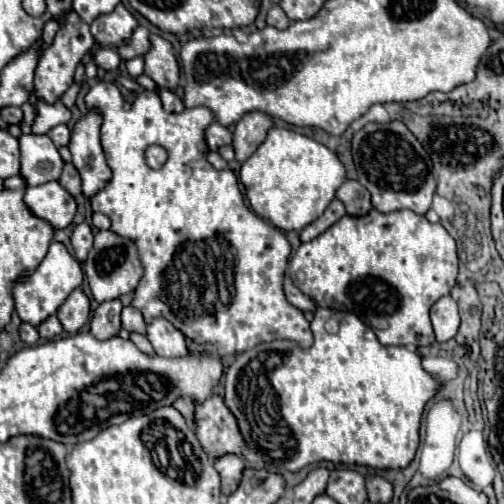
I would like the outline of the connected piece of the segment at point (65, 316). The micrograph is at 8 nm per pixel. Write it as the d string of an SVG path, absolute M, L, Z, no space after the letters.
M75 288L57 310L57 318L63 324L65 332L69 334L79 332L81 326L89 320L89 316L91 316L91 304L81 288Z

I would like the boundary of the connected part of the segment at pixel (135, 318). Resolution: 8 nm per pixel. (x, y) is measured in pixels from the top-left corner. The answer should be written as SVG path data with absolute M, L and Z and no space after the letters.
M125 306L121 312L121 324L123 328L127 328L129 332L141 332L145 334L145 320L139 314L139 310L135 310L135 306Z

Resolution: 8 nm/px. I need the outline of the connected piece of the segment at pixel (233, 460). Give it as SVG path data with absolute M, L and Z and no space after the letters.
M223 454L223 456L219 456L219 458L213 460L213 466L221 474L221 492L225 496L231 494L231 492L235 492L237 486L239 486L243 468L245 468L243 458L237 456L237 454Z

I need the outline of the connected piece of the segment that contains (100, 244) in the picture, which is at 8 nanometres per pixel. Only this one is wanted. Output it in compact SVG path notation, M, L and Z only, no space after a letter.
M99 230L95 234L95 244L85 260L85 274L89 280L91 292L93 292L93 300L97 304L101 304L105 300L121 298L121 296L133 292L135 286L139 284L139 278L143 276L143 266L139 262L139 250L137 250L135 242L115 234L111 230Z

